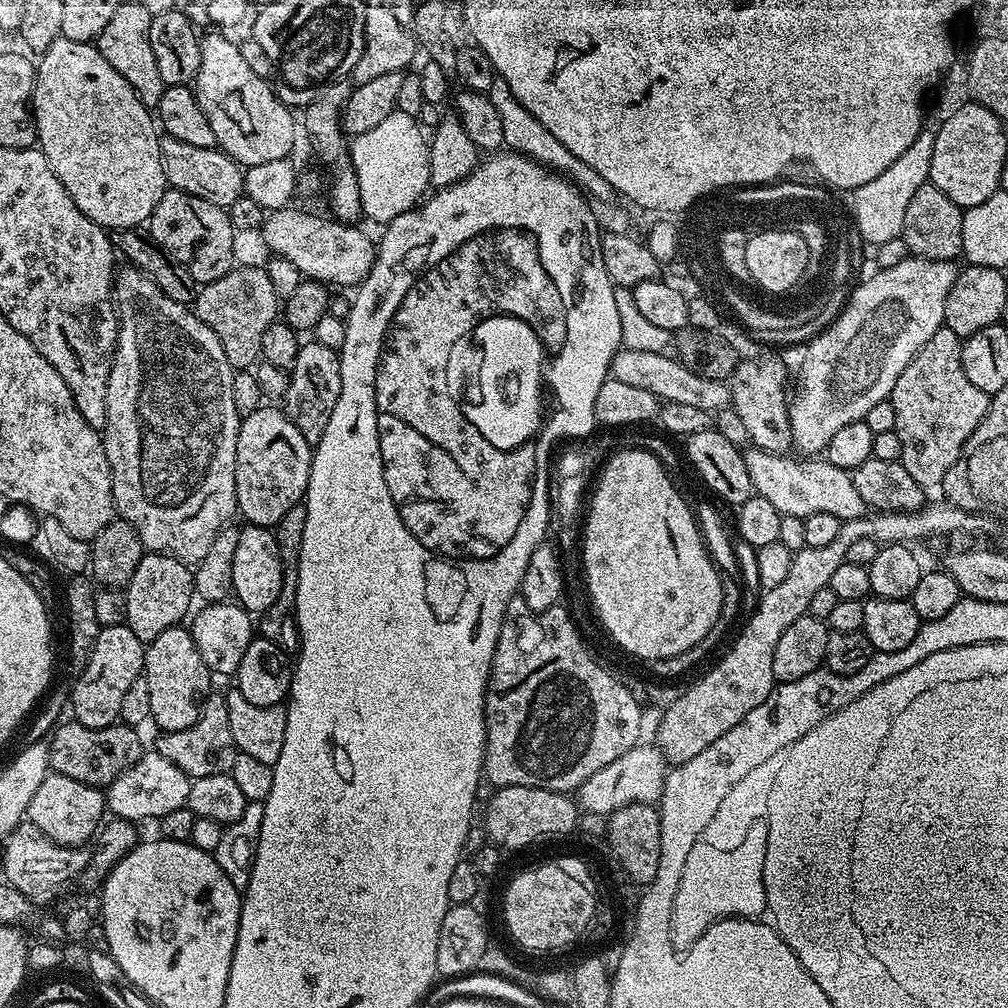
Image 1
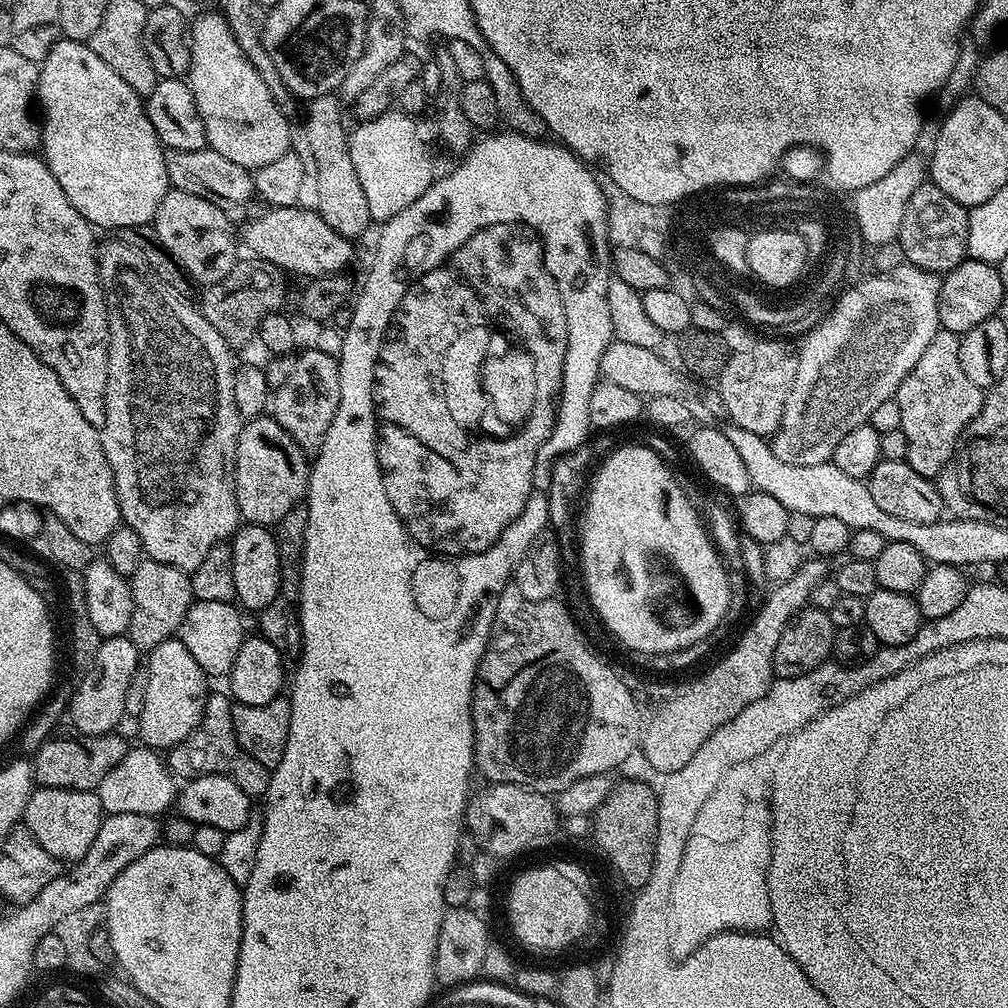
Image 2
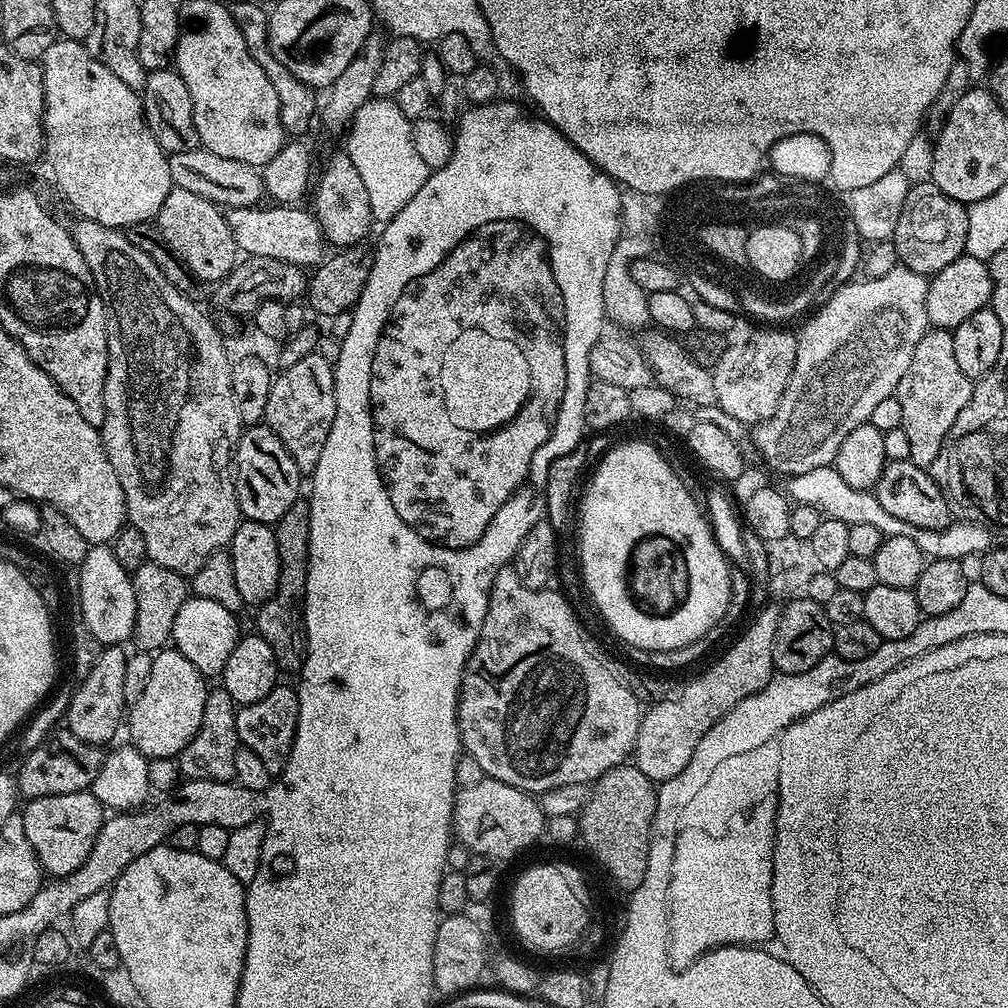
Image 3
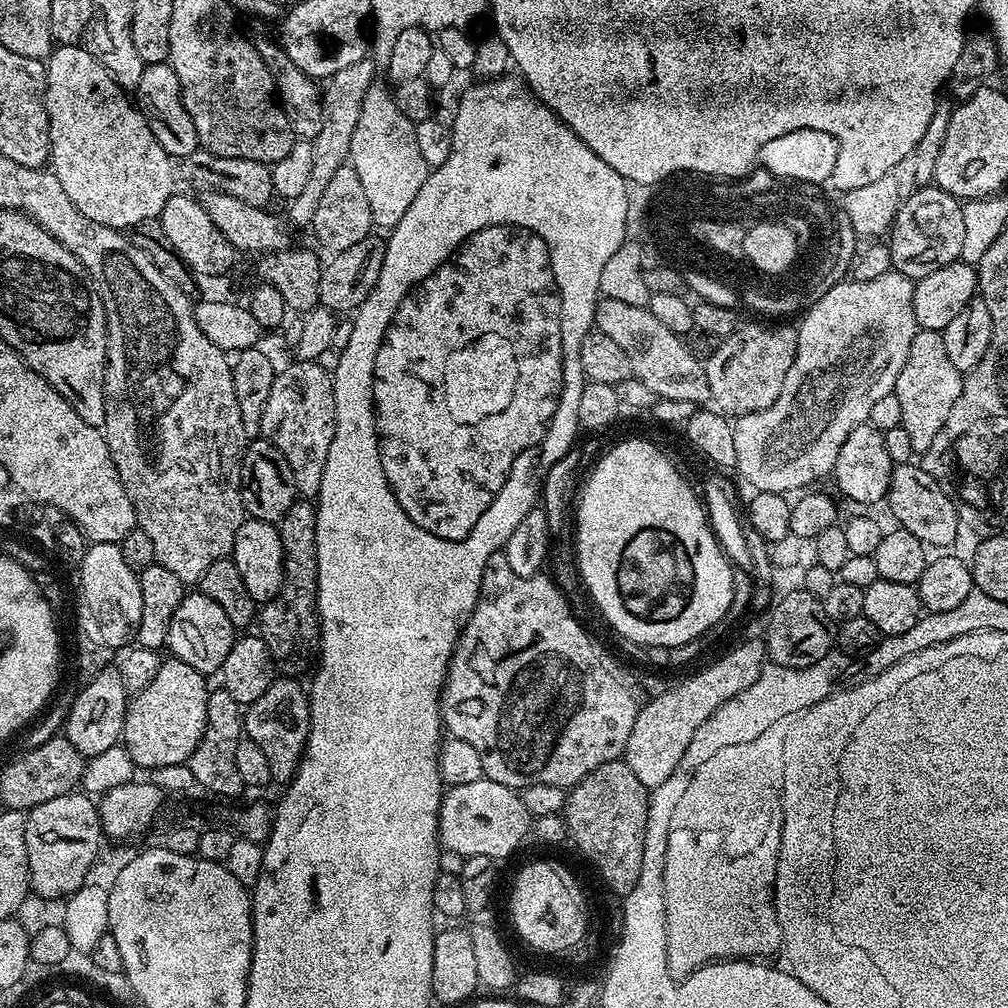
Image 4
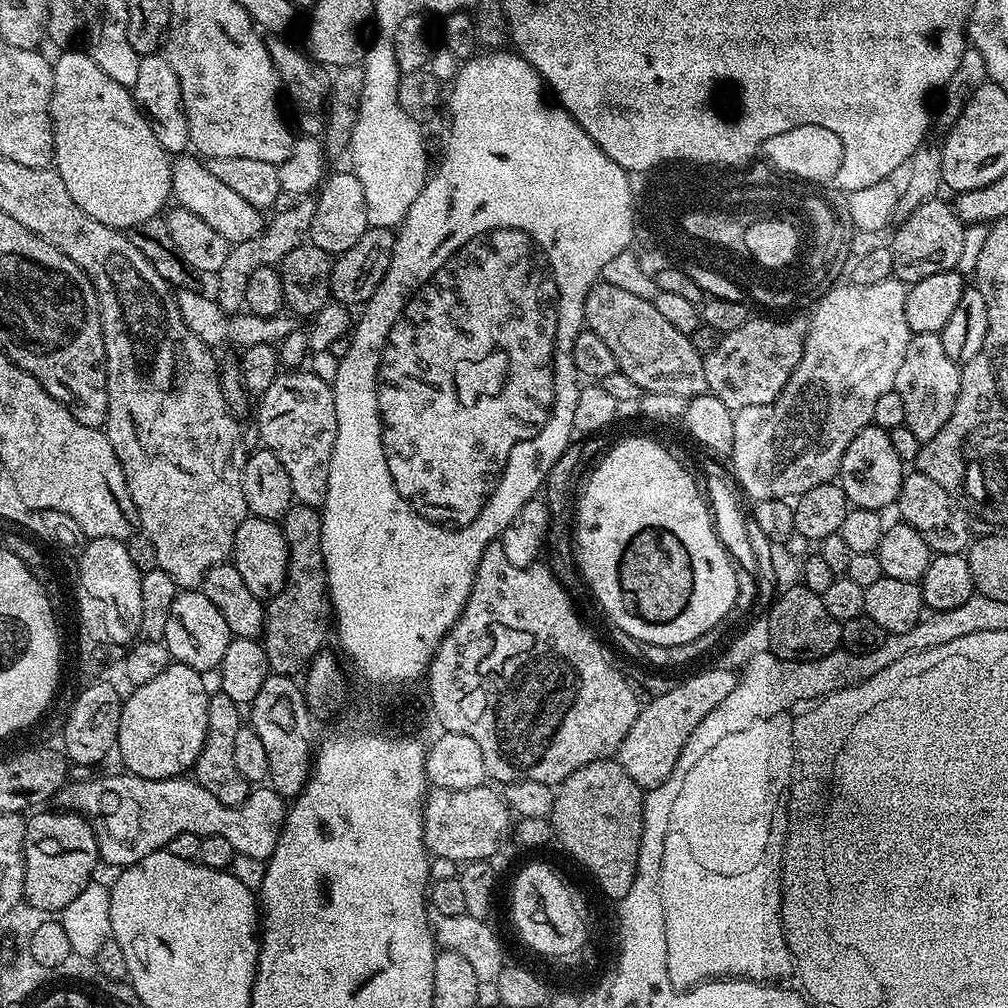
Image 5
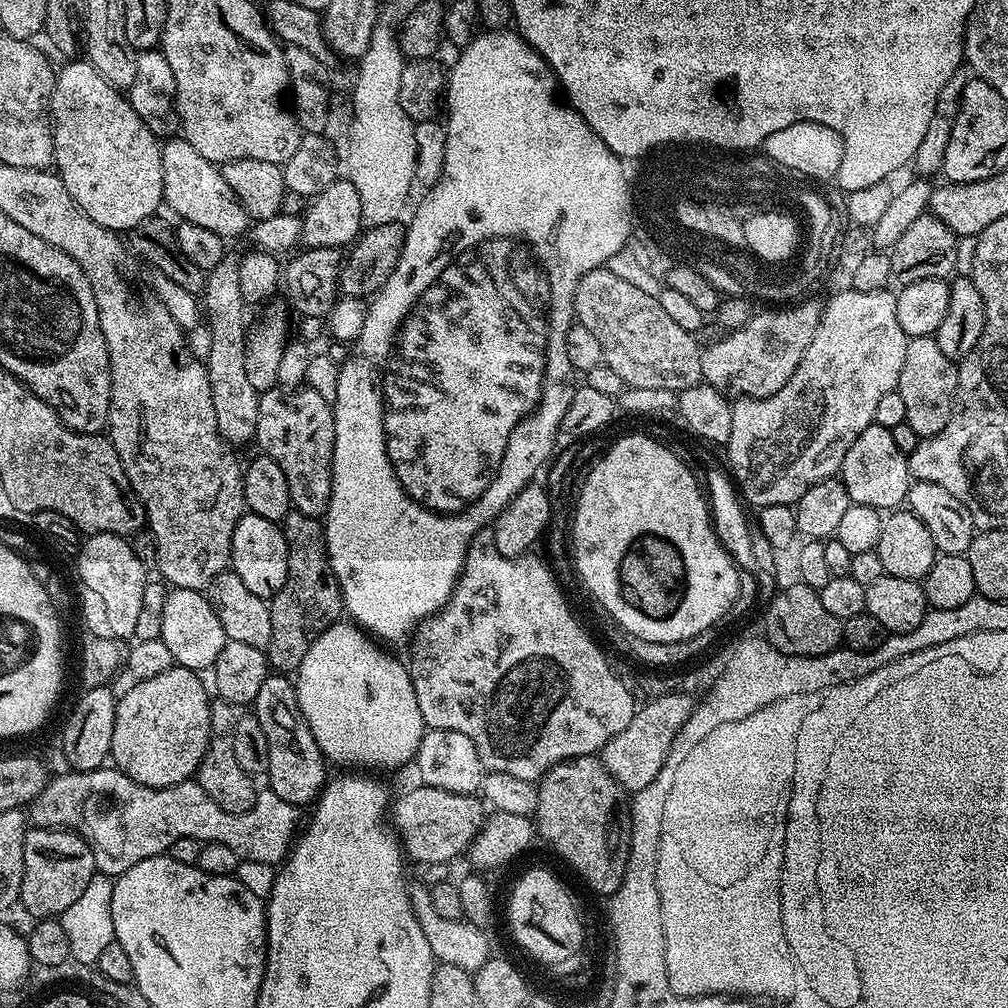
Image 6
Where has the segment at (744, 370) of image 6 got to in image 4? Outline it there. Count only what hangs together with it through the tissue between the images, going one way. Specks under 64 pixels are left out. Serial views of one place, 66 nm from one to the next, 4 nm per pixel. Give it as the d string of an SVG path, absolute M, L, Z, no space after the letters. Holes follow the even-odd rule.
M760 322L741 323L730 335L723 337L714 354L705 359L704 365L710 386L711 403L724 415L731 417L756 413L768 409L777 401L786 380L786 373L797 356L797 332L791 326L770 326Z

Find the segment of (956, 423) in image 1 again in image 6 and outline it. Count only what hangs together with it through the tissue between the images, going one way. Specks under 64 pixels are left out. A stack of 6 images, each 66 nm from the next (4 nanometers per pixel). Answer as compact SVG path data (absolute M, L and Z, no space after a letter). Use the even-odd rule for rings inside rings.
M935 336L911 337L906 346L906 358L902 362L902 374L896 383L898 394L902 394L902 403L906 406L904 423L919 436L938 434L950 422L952 407L956 401L958 386L957 361L946 358L942 354L942 346L938 346Z

